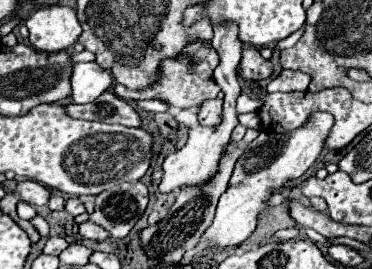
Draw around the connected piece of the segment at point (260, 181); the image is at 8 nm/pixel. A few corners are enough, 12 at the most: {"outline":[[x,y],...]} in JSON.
{"outline":[[332,115],[260,131],[236,163],[214,223],[216,247],[244,243],[264,201],[302,177],[324,149]]}

